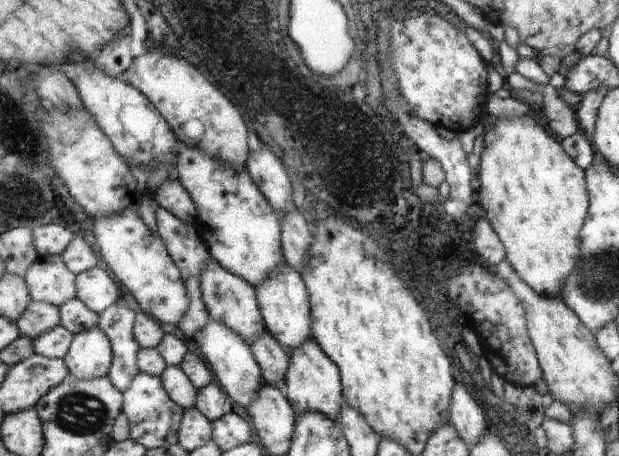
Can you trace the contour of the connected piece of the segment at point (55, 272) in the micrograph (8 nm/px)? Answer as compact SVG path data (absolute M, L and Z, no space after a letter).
M61 254L41 256L26 277L34 300L66 305L78 298L78 275Z

